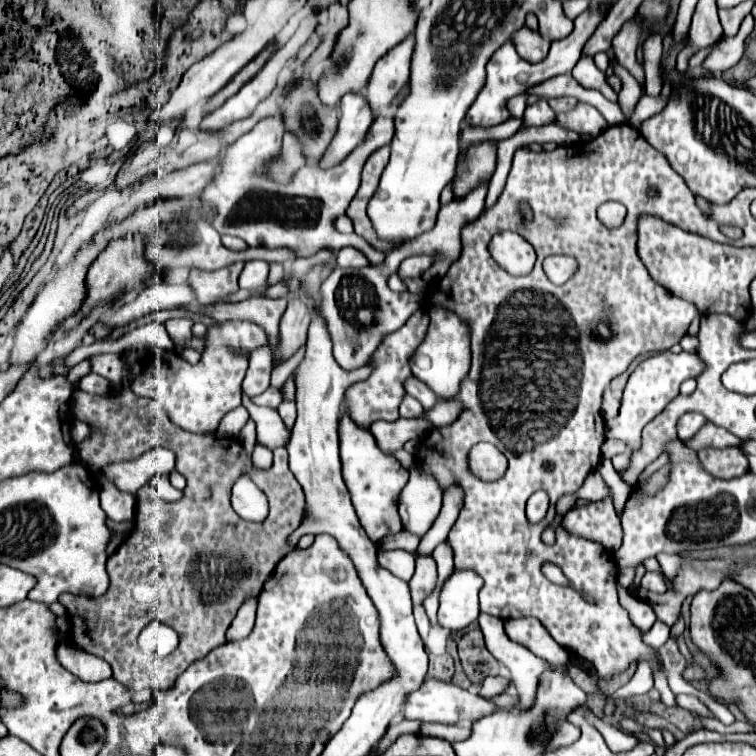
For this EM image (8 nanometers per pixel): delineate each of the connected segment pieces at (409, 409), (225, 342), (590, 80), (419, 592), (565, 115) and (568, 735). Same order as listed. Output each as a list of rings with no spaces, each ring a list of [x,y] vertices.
[[[403,396],[401,406],[399,406],[399,414],[403,418],[417,418],[421,416],[421,412],[423,412],[423,406],[413,396]]]
[[[227,320],[227,330],[213,330],[205,338],[205,350],[195,366],[189,366],[175,352],[133,350],[125,354],[127,386],[137,396],[157,400],[169,414],[171,422],[195,434],[215,432],[221,418],[241,406],[241,382],[247,372],[247,354],[269,344],[267,332],[249,320]]]
[[[581,56],[581,60],[577,62],[577,66],[573,68],[573,78],[583,86],[583,88],[595,88],[599,90],[605,98],[609,98],[609,94],[615,94],[615,90],[607,84],[607,76],[605,72],[601,72],[591,56]]]
[[[423,556],[423,560],[417,560],[415,574],[409,580],[413,604],[421,604],[423,602],[423,598],[433,590],[435,580],[437,580],[437,568],[435,568],[433,558],[431,556]]]
[[[577,102],[575,108],[557,114],[555,124],[567,130],[573,130],[581,136],[591,136],[591,138],[599,136],[599,132],[607,128],[607,122],[601,116],[601,112],[587,102]]]
[[[565,720],[565,722],[561,722],[557,734],[551,738],[549,750],[555,750],[555,748],[559,748],[559,746],[567,746],[567,744],[575,742],[579,736],[581,736],[581,730],[579,730],[575,724],[571,724],[571,722]]]

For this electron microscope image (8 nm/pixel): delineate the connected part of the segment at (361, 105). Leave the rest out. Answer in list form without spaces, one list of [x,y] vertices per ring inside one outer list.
[[[359,92],[345,94],[341,98],[339,108],[341,108],[339,130],[337,130],[335,142],[331,142],[331,148],[327,150],[327,160],[319,164],[321,168],[339,164],[339,160],[343,160],[343,156],[347,156],[347,152],[351,152],[351,148],[355,148],[355,144],[363,140],[363,136],[367,134],[367,128],[375,118],[375,110],[367,102],[365,94],[359,94]]]

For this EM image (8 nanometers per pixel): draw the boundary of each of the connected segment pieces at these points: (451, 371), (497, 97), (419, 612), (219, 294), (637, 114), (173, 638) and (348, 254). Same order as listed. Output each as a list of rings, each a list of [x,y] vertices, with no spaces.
[[[435,312],[429,324],[429,330],[425,334],[425,340],[419,344],[409,364],[411,364],[413,376],[423,380],[439,398],[449,400],[451,396],[455,396],[455,392],[459,392],[459,380],[463,380],[463,376],[467,374],[467,368],[471,366],[467,326],[461,324],[457,316],[451,316],[451,312]]]
[[[513,40],[511,42],[505,42],[493,56],[491,60],[487,62],[487,80],[485,80],[485,86],[481,88],[475,104],[469,108],[467,112],[467,122],[471,126],[495,126],[503,120],[509,118],[507,110],[505,110],[505,102],[517,94],[523,94],[529,86],[535,86],[535,84],[541,84],[553,76],[557,76],[559,72],[555,72],[555,68],[547,68],[547,64],[531,64],[527,60],[523,60],[517,50],[515,50],[515,44]]]
[[[413,608],[413,614],[415,614],[415,624],[419,628],[419,634],[425,640],[427,634],[429,634],[429,630],[431,630],[431,622],[427,618],[427,612],[425,612],[425,608]]]
[[[233,262],[219,270],[191,268],[187,284],[193,288],[199,304],[213,304],[239,290],[237,278],[243,270],[243,262]]]
[[[643,96],[643,98],[637,102],[637,106],[635,106],[633,114],[631,114],[629,124],[631,124],[633,128],[637,128],[637,130],[639,130],[639,126],[641,126],[647,118],[651,118],[653,114],[657,114],[663,106],[665,106],[665,100],[663,100],[661,96],[657,96],[657,98]]]
[[[153,620],[143,628],[139,636],[139,646],[147,654],[155,654],[157,658],[167,658],[179,644],[179,636],[171,626],[165,626],[159,620]]]
[[[345,246],[337,252],[337,266],[343,266],[343,268],[361,268],[363,264],[369,264],[367,256],[361,254],[357,248],[353,246]]]

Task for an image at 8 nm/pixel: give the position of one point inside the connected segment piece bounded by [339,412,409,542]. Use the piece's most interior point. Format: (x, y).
(373, 479)

